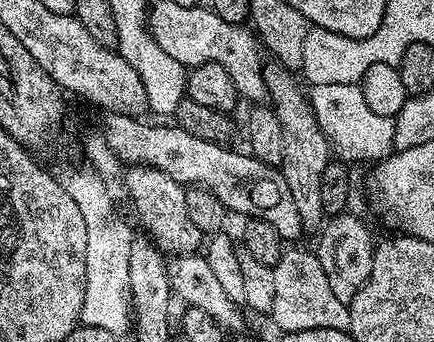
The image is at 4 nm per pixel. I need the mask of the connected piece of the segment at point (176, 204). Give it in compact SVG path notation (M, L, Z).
M135 164L125 170L126 192L130 195L130 200L134 203L134 208L138 211L138 216L154 244L171 257L197 253L203 247L204 234L196 230L192 218L188 218L186 188L168 178L168 174L149 168L147 164Z

